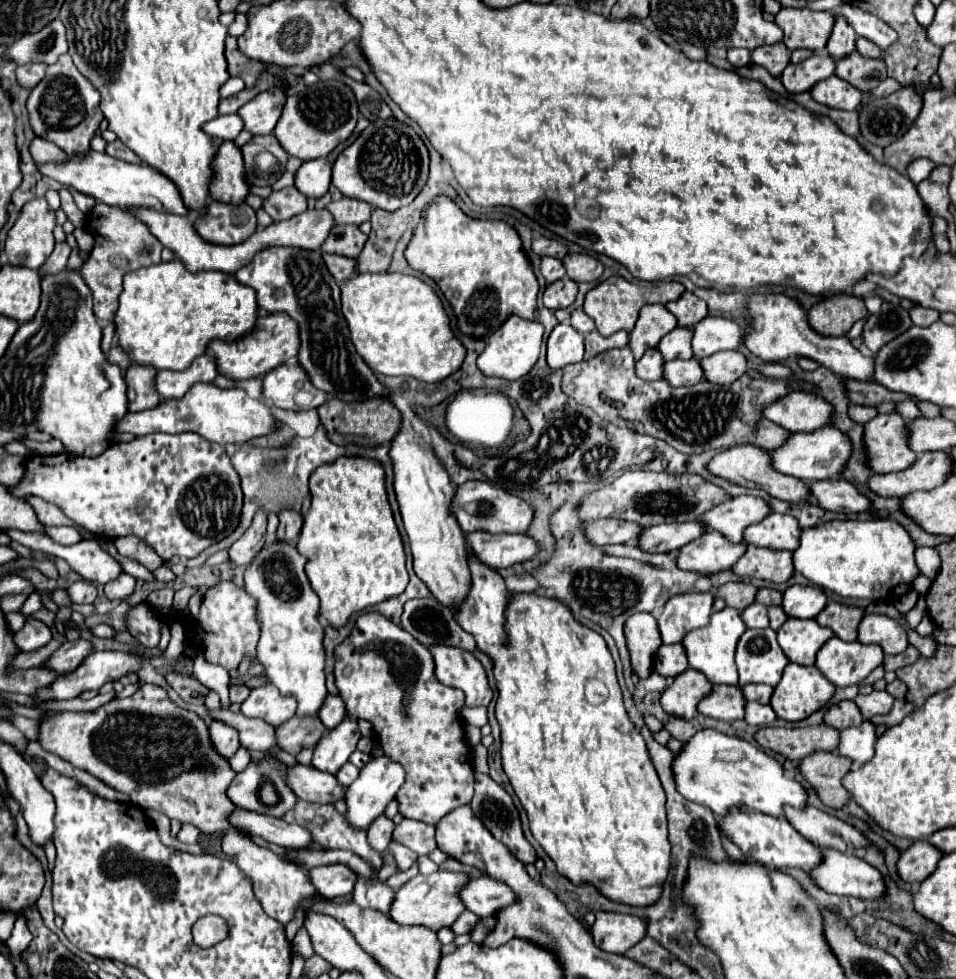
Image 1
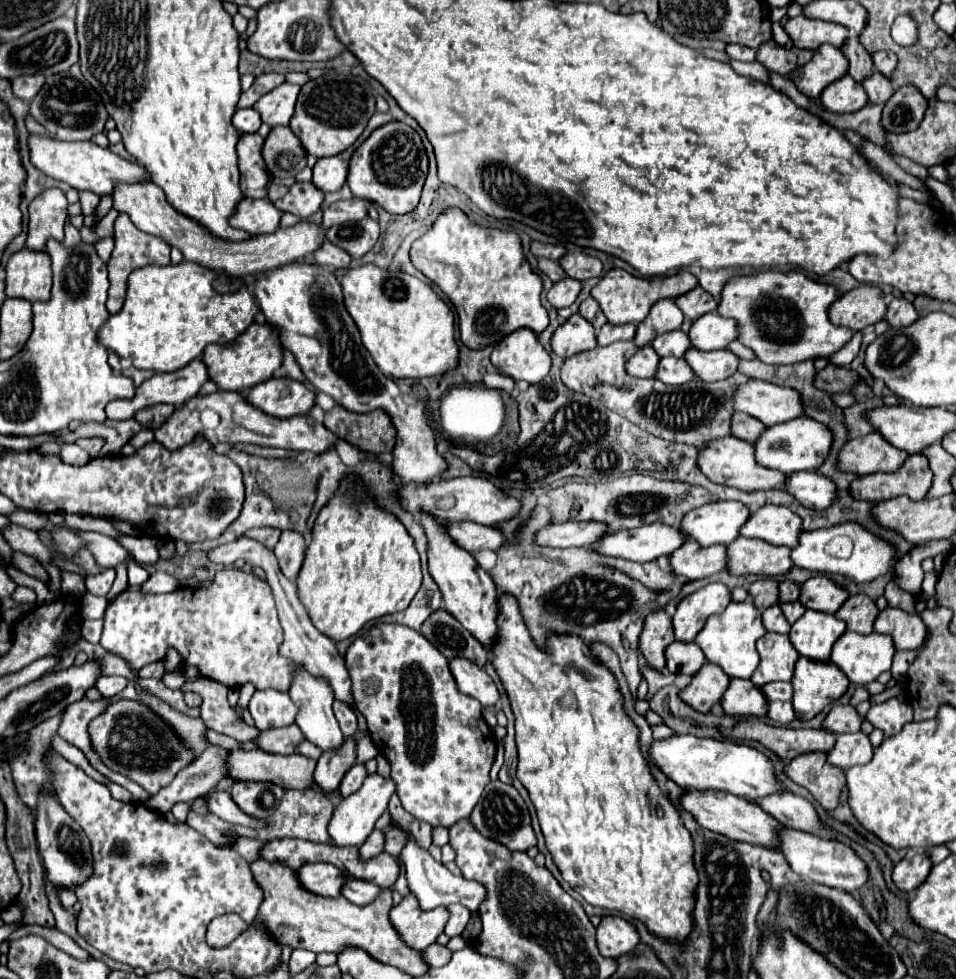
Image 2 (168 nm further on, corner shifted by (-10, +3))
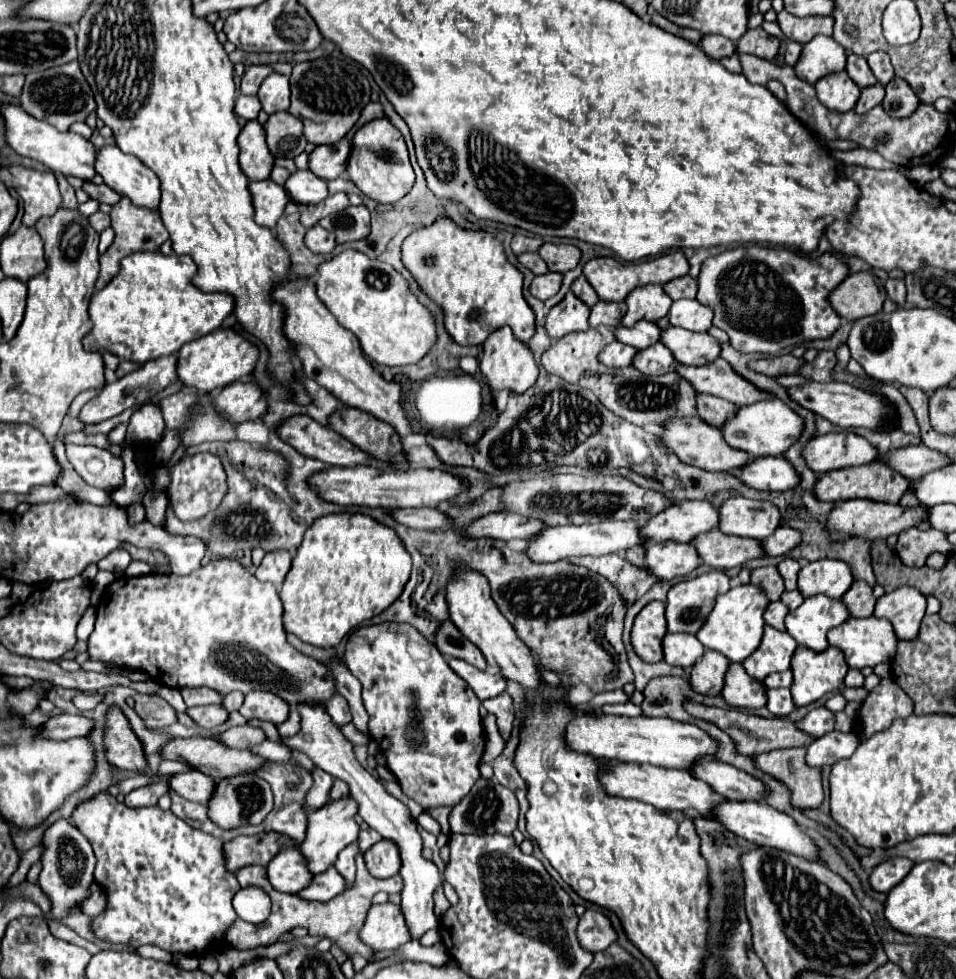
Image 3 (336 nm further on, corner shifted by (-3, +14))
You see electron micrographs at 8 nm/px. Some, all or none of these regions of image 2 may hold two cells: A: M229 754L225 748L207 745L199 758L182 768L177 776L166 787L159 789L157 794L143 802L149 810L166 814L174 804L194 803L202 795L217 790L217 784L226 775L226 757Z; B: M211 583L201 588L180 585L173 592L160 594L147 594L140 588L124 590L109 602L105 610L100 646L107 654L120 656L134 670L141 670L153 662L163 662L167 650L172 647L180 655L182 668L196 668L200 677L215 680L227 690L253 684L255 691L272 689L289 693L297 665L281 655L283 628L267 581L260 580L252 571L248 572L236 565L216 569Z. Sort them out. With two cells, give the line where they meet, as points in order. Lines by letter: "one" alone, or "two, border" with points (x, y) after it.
A: one
B: one

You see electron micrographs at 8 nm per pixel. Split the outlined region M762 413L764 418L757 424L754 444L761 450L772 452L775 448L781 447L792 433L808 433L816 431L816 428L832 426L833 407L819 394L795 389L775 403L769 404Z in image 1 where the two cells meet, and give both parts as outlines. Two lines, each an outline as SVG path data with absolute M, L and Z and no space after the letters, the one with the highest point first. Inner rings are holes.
M795 389L765 407L765 419L792 433L808 433L832 426L833 407L819 394Z
M762 418L757 424L754 444L761 450L772 452L775 448L781 447L781 444L789 439L789 435L792 435L792 432L777 426L774 422L769 422L769 419Z

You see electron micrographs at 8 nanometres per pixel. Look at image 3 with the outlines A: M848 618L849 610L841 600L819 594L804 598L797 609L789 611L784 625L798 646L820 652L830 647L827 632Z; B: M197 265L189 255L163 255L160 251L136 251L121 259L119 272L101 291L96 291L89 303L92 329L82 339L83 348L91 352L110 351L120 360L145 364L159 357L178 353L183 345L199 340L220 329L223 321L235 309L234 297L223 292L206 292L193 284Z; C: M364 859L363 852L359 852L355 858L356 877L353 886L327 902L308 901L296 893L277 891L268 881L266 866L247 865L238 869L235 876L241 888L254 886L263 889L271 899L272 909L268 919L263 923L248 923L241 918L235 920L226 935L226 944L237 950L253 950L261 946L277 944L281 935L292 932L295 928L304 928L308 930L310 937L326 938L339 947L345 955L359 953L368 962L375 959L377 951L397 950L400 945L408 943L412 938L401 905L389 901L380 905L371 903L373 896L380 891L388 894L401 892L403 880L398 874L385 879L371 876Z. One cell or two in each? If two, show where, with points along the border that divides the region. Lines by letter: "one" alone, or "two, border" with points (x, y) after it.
A: one
B: one
C: two, border (372, 905), (367, 911), (358, 935), (376, 951)

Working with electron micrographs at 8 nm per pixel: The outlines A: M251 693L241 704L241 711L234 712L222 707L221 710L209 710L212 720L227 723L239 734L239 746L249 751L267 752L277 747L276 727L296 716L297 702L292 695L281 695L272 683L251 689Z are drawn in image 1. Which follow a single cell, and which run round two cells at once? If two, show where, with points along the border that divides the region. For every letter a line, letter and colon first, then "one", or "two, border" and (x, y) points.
A: two, border (240, 712), (249, 717), (261, 718), (276, 726)

